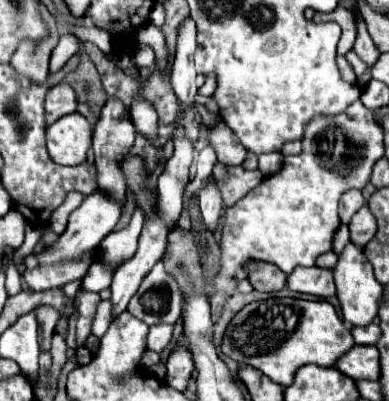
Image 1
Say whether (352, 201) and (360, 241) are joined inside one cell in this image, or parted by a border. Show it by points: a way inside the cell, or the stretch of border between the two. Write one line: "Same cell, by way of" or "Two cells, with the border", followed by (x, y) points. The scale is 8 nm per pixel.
Two cells, with the border (348, 225), (350, 223), (350, 220), (353, 218), (353, 215), (357, 214), (358, 210), (361, 210), (362, 206), (366, 205)

